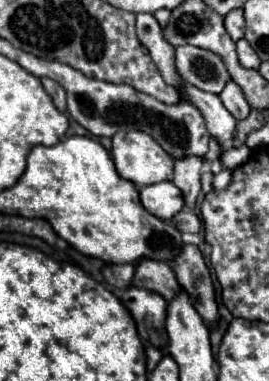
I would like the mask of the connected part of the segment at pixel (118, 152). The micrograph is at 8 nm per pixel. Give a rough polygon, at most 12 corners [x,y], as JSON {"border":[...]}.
{"border":[[115,134],[111,156],[135,186],[173,178],[173,158],[149,134]]}

